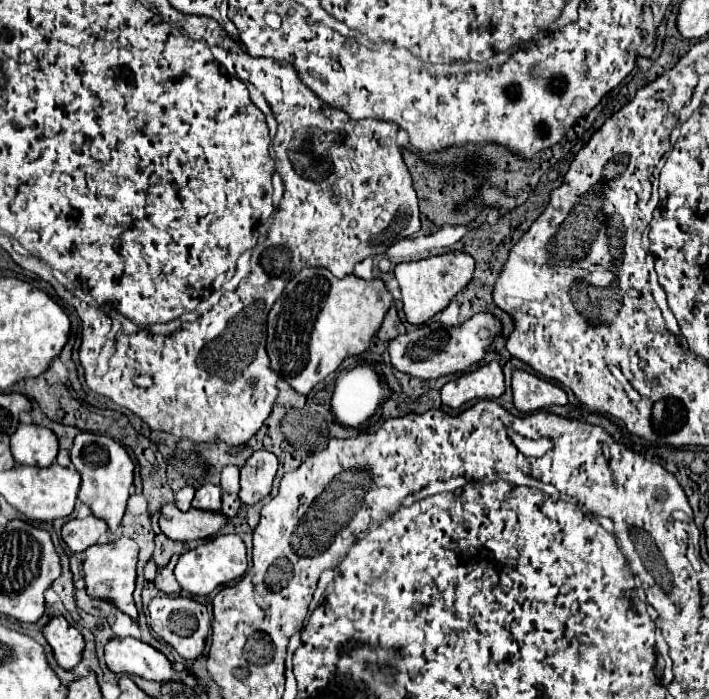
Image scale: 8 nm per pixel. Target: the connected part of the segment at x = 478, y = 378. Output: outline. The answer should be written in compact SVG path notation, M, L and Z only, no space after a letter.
M489 362L473 372L459 376L457 380L447 382L441 388L441 400L449 408L461 408L465 402L471 402L475 398L495 400L503 392L503 370L497 362Z

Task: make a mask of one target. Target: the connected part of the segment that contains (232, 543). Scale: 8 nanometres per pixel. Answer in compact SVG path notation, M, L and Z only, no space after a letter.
M233 534L233 536L215 536L209 542L187 550L179 556L179 562L175 566L175 578L181 586L181 590L193 594L193 596L207 596L213 588L233 582L235 578L241 578L247 570L247 548L243 540Z

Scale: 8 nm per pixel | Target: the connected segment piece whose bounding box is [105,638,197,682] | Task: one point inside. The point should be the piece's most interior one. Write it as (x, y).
(130, 655)

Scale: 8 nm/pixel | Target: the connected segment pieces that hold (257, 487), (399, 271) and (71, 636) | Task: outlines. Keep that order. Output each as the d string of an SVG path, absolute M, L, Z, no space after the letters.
M269 450L253 452L245 466L241 468L241 492L239 498L243 504L257 504L271 494L273 480L279 468L279 460Z
M447 252L423 260L397 264L393 272L401 286L405 318L417 326L429 322L437 312L441 312L453 300L457 292L461 292L471 282L473 270L475 270L475 260L465 252Z
M55 616L51 618L45 626L43 626L43 636L49 642L49 646L53 648L55 660L61 668L71 670L73 666L79 664L81 660L81 652L83 652L83 636L77 628L73 628L63 616Z

